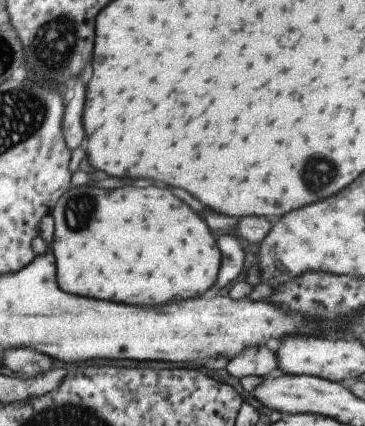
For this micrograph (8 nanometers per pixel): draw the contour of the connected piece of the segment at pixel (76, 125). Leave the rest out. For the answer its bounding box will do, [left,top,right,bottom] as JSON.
[62,69,90,151]

